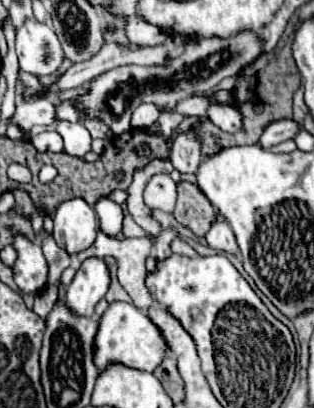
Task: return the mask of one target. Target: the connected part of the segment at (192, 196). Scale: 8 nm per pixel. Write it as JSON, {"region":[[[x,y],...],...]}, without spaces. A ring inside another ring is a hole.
{"region":[[[179,181],[177,183],[177,207],[175,207],[175,219],[191,229],[197,237],[205,237],[211,223],[217,219],[217,211],[207,201],[207,197],[201,193],[201,189],[195,183]]]}

